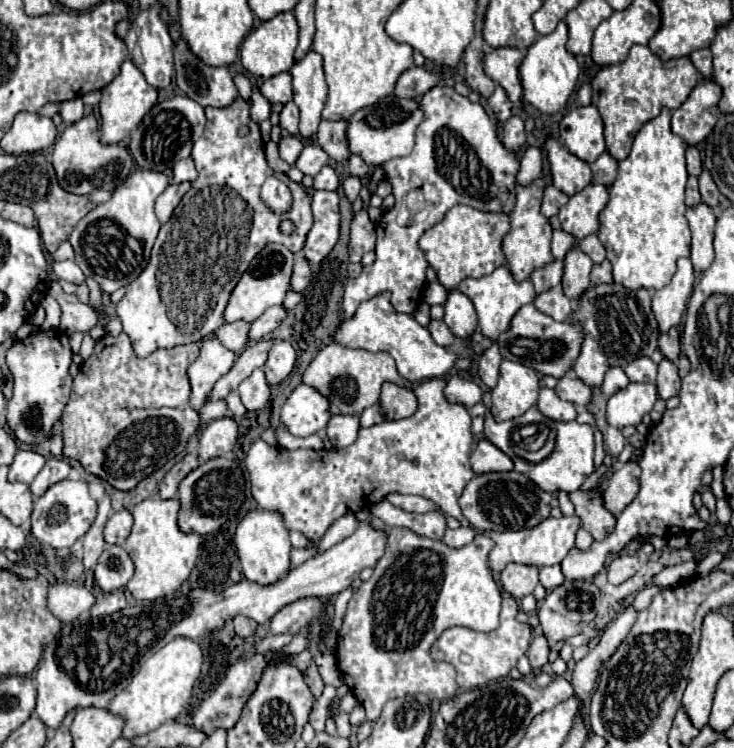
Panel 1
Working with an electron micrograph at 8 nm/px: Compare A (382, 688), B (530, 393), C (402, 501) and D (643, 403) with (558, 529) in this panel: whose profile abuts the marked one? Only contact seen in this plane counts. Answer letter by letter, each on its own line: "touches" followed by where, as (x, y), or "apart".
A: touches (488, 554)
B: apart
C: apart
D: apart

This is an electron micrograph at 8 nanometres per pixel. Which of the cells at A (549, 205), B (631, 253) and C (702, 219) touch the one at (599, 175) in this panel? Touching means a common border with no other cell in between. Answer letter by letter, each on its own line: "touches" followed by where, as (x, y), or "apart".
A: apart
B: touches (615, 175)
C: apart

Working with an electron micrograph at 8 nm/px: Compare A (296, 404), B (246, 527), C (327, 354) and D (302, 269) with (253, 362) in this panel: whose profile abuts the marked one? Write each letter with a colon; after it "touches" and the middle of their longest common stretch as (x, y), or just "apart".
A: apart
B: apart
C: apart
D: apart

